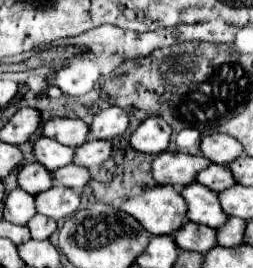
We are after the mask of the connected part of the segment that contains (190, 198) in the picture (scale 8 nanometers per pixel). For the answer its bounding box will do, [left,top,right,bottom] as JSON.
[180,183,224,227]

